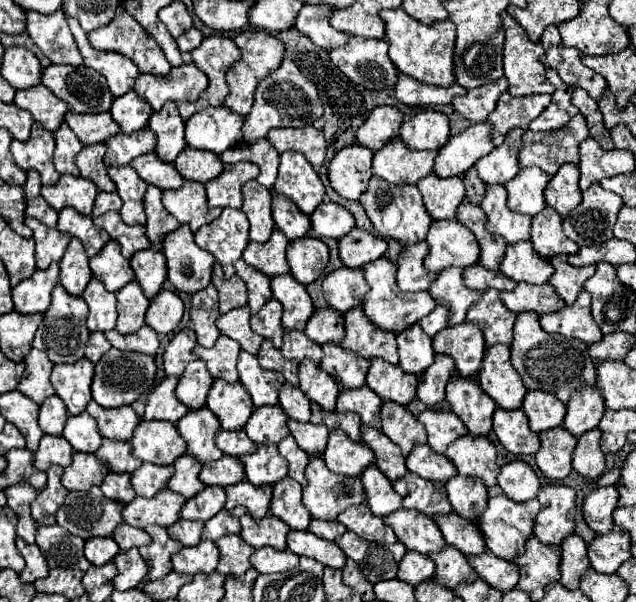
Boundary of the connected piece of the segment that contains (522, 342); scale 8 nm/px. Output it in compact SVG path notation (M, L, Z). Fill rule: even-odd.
M523 313L517 315L515 337L511 343L511 365L517 369L517 373L523 379L523 385L527 391L543 391L557 395L559 401L567 403L573 391L577 391L583 385L595 385L597 383L597 369L595 363L589 357L589 345L579 339L567 339L563 335L549 335L539 325L539 315L535 313Z

